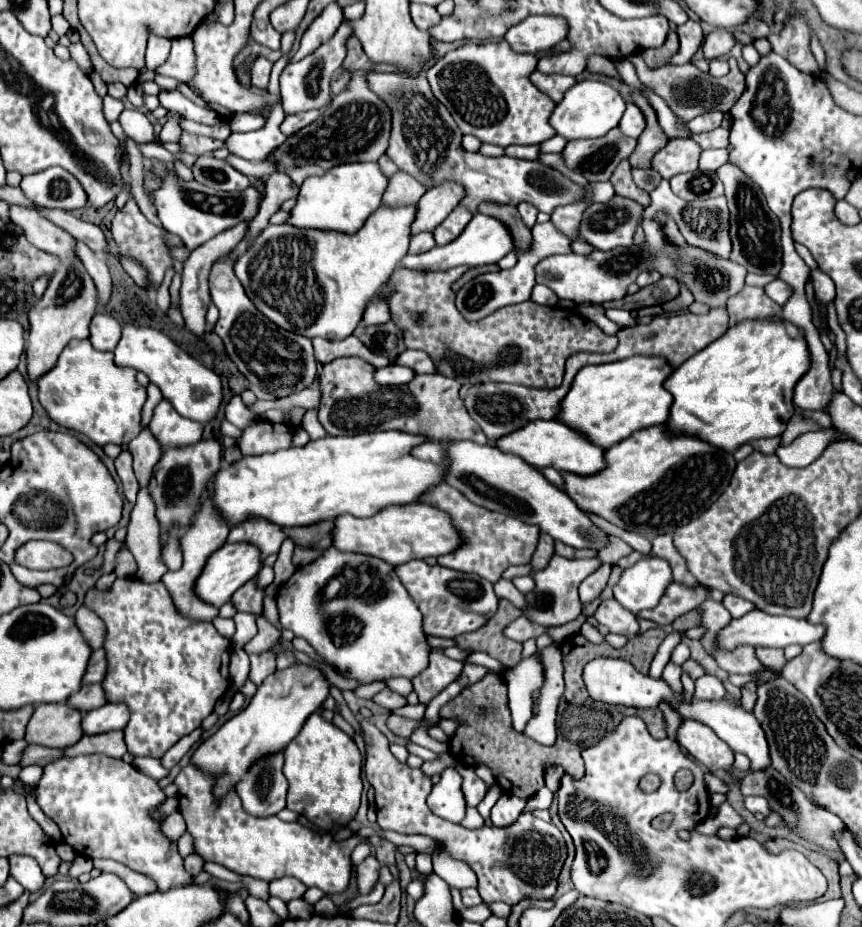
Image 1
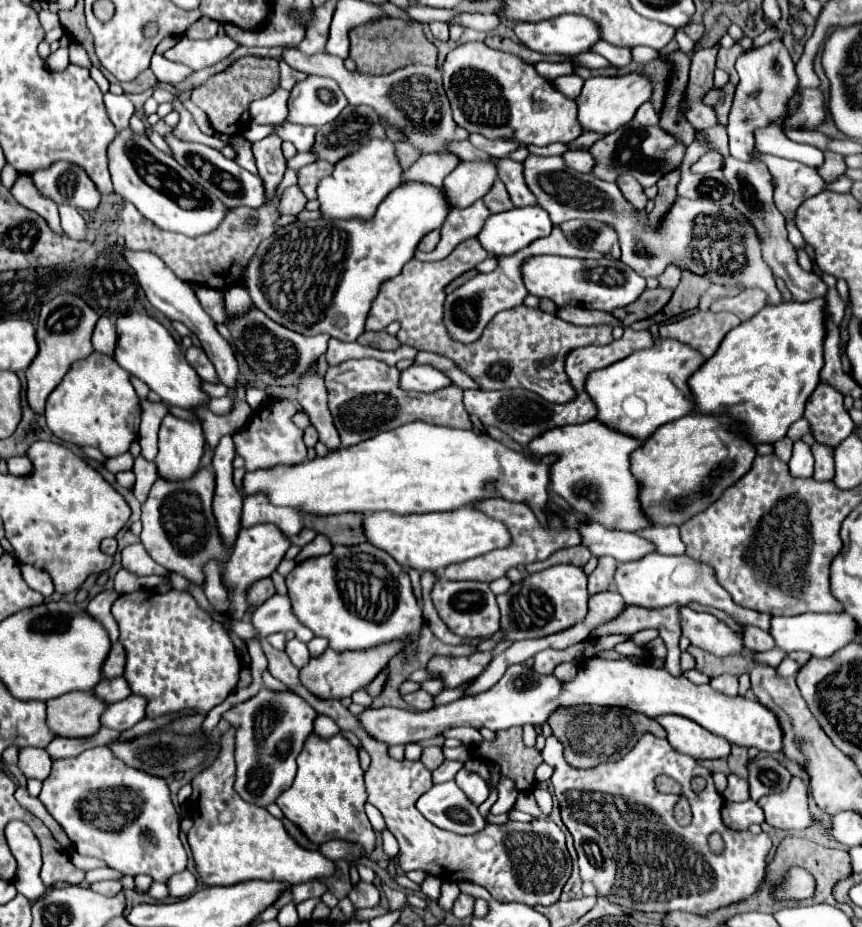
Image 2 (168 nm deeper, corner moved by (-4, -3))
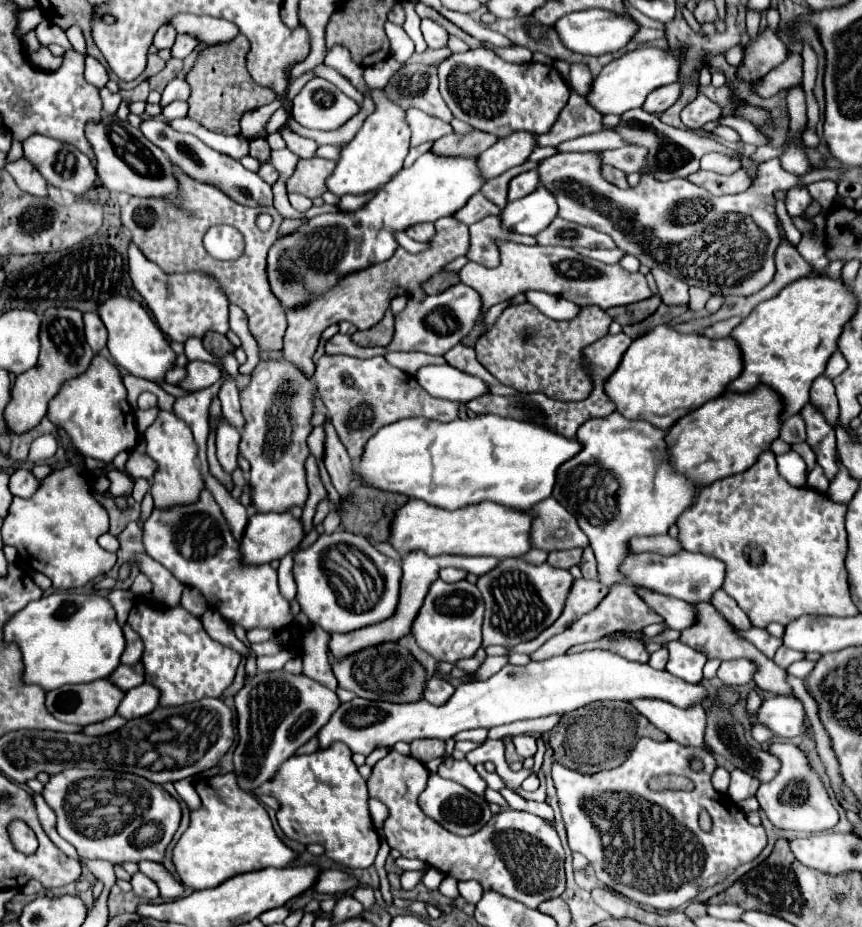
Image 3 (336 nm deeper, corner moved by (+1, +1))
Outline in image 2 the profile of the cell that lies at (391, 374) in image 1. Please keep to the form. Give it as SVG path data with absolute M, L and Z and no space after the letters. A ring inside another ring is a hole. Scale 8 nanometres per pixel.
M414 364L406 368L400 374L400 386L404 390L416 390L416 392L436 392L440 388L448 388L452 382L446 374L440 370L426 366L426 364Z

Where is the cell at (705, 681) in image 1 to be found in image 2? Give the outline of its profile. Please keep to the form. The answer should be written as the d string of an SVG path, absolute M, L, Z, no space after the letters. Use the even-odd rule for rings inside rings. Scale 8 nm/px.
M722 674L712 678L710 686L726 696L738 696L738 676L736 674Z

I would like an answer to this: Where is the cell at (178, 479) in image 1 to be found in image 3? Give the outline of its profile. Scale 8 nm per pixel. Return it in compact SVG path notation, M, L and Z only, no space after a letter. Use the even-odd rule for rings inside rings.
M207 488L199 492L193 504L179 504L169 508L153 508L143 524L145 552L161 562L185 586L201 590L209 608L217 608L231 624L251 628L283 628L293 622L289 602L279 594L277 570L269 564L243 566L239 562L239 542L233 538L231 528L221 514L219 504Z

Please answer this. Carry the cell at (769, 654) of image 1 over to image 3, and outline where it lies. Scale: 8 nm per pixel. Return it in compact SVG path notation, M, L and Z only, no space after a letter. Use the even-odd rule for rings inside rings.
M719 590L719 592L715 592L715 596L711 598L711 604L717 608L717 612L723 616L723 618L727 618L737 630L749 630L749 628L753 628L753 624L751 624L751 620L747 618L747 614L737 606L737 602L731 598L731 596L727 596L723 590Z

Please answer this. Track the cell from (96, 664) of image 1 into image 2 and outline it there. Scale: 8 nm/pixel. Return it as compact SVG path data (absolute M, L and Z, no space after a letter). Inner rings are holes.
M120 642L112 644L112 650L104 662L104 678L116 678L124 674L124 664L126 664L126 652Z

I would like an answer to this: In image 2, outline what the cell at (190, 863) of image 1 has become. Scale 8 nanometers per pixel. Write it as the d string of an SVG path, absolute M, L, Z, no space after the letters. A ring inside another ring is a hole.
M188 870L172 876L172 880L166 882L170 898L186 898L196 890L196 876Z

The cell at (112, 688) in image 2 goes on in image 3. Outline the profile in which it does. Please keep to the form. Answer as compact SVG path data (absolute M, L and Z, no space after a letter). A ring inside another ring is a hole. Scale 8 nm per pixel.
M133 664L133 666L117 666L115 672L109 676L109 680L121 688L123 692L143 684L143 666L141 664Z

